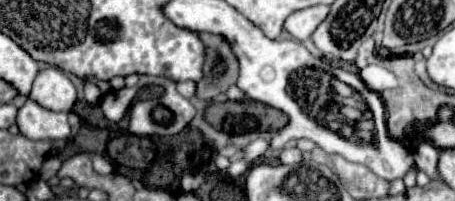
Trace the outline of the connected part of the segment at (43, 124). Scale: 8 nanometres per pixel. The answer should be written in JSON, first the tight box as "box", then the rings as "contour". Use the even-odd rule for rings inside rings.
{"box":[17,99,71,139],"contour":[[[27,99],[17,113],[17,127],[21,135],[29,139],[67,139],[71,127],[67,123],[67,113],[55,113],[33,99]]]}

